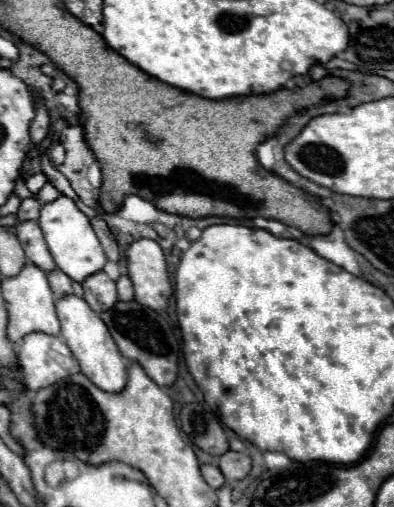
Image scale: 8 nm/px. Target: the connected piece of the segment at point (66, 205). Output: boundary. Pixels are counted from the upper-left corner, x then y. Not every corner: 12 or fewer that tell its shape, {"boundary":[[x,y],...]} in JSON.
{"boundary":[[70,197],[44,203],[38,223],[70,279],[106,265],[90,219]]}

